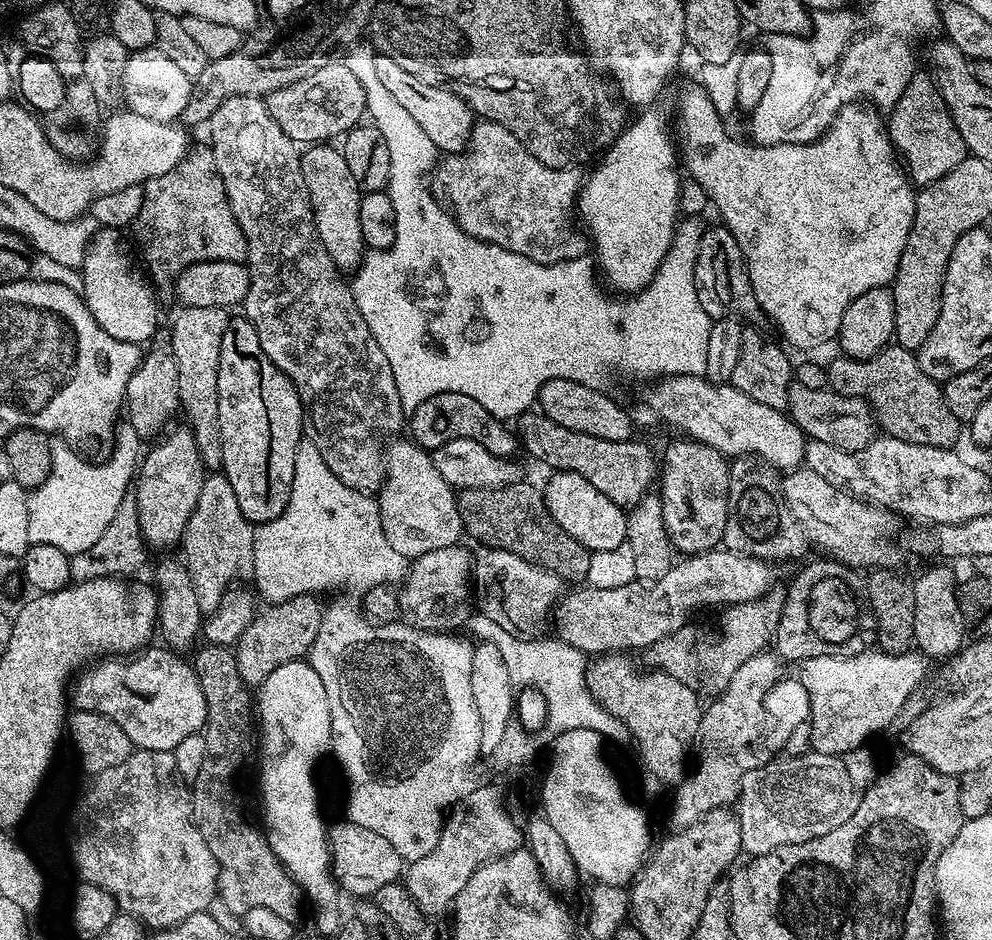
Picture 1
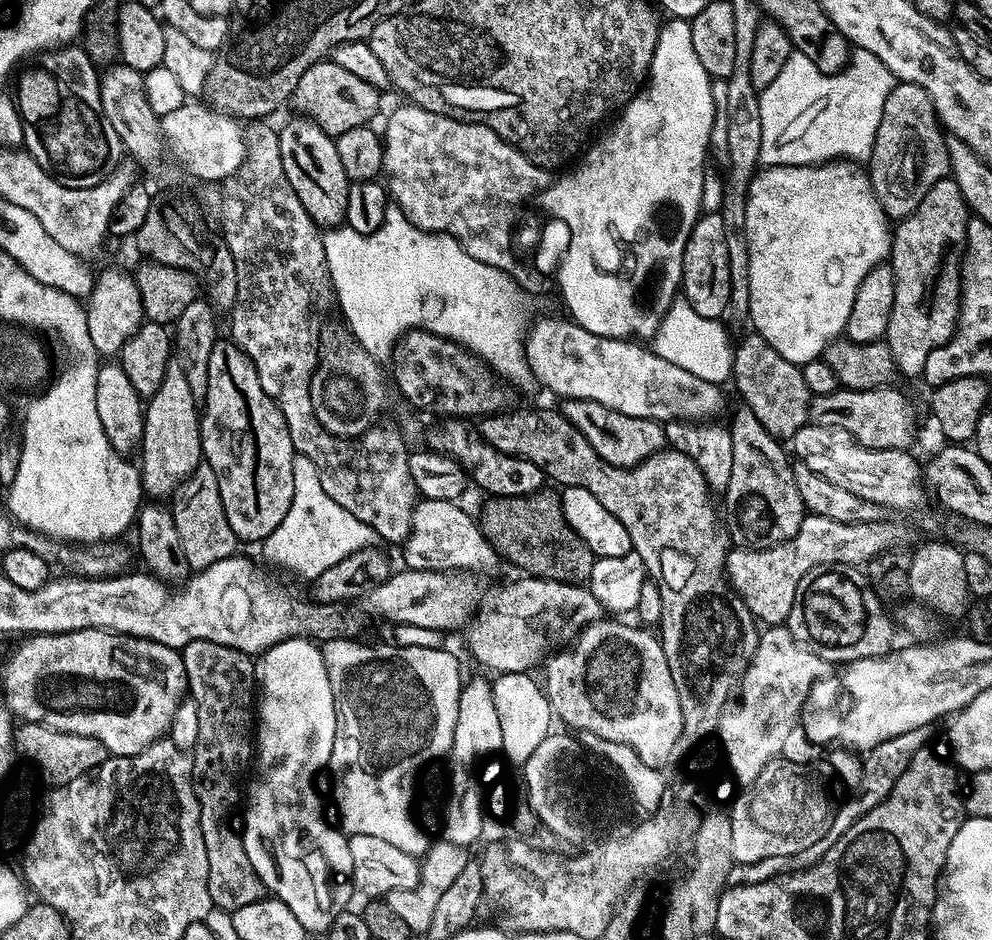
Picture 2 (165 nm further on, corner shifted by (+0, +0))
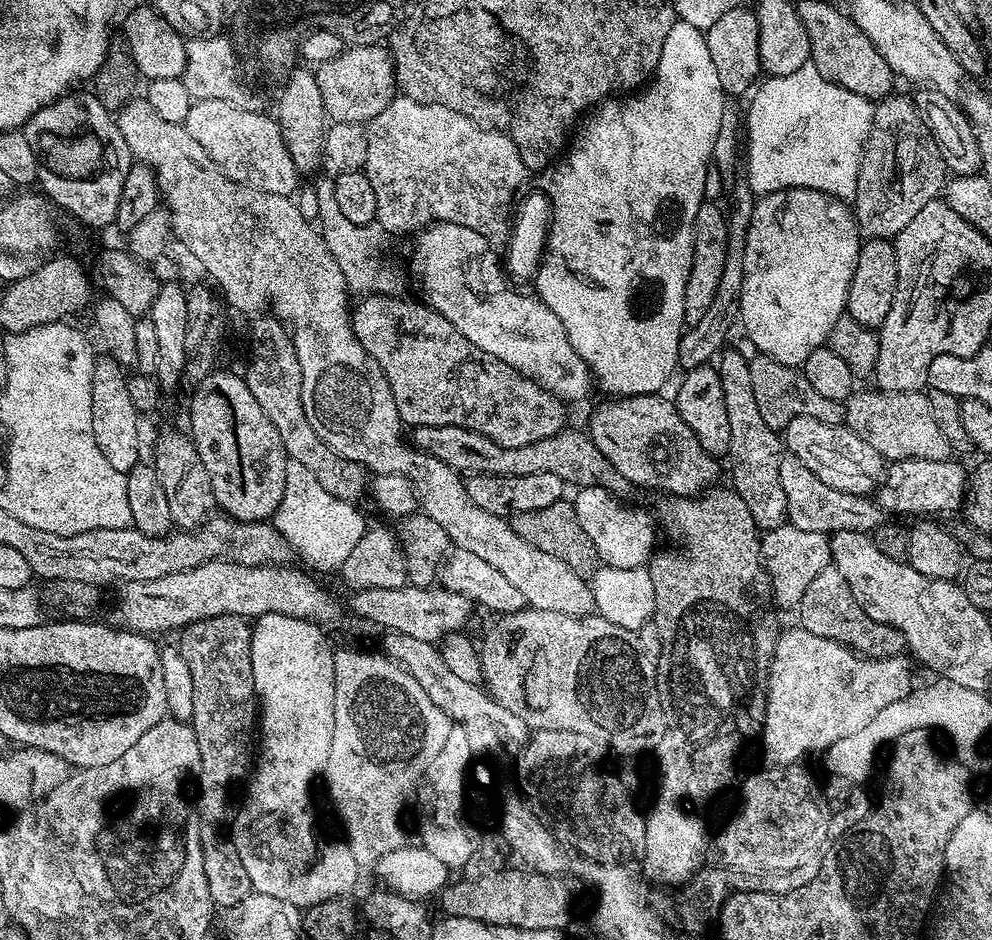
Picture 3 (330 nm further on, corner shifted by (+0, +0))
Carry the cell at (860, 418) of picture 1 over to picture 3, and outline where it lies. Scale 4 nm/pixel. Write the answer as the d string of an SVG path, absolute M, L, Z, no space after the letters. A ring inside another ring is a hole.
M853 391L844 404L844 424L854 434L858 434L885 461L895 462L897 460L946 460L953 455L950 442L946 442L942 430L938 430L938 422L934 422L934 414L930 407L927 395L923 391L918 392L872 392Z

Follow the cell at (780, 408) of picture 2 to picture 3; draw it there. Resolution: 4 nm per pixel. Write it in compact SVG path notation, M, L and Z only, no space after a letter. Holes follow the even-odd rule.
M756 354L748 361L750 366L750 383L754 386L754 398L758 401L758 411L766 426L782 430L794 418L815 418L817 422L827 424L844 424L844 404L834 398L825 398L818 394L810 382L806 382L803 371L799 367L782 364L777 360Z

